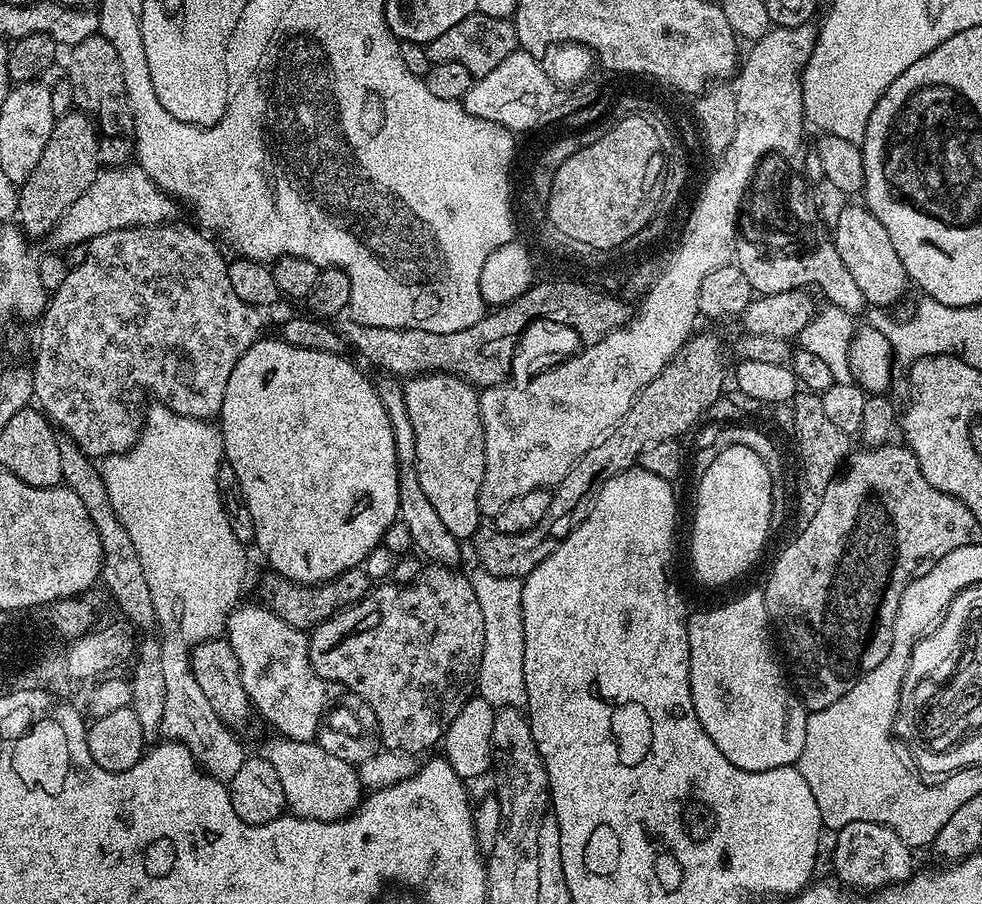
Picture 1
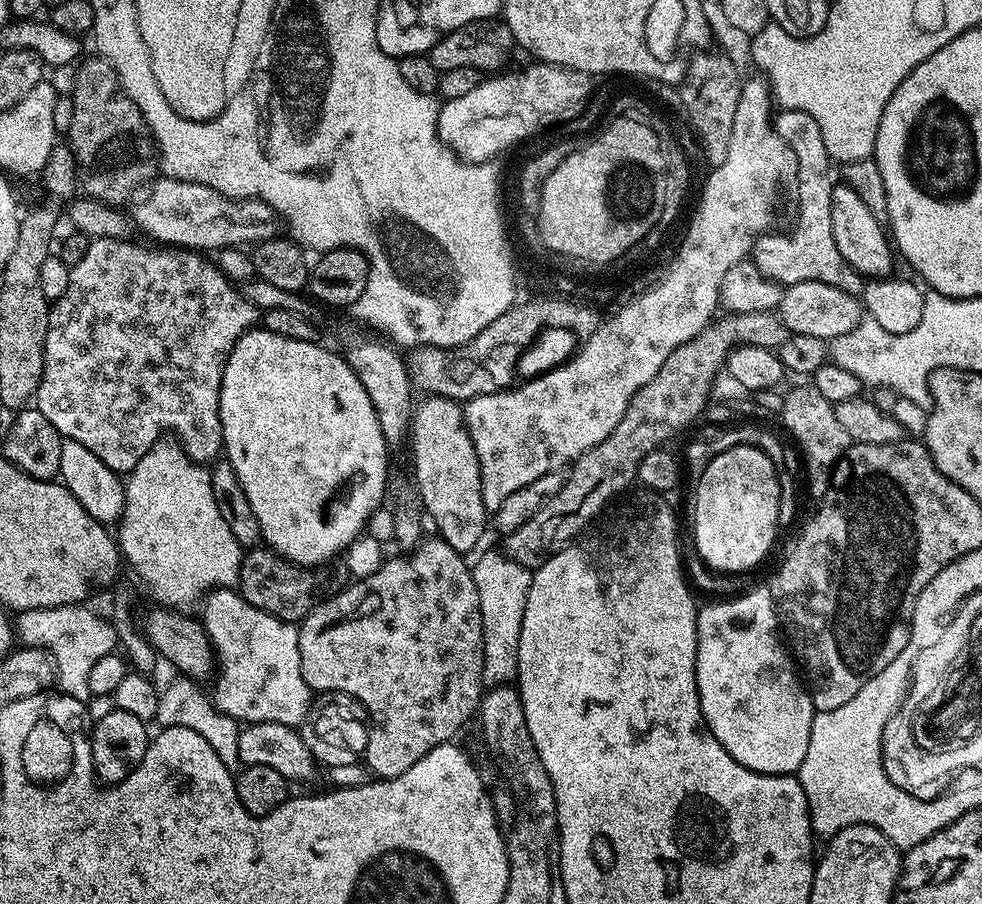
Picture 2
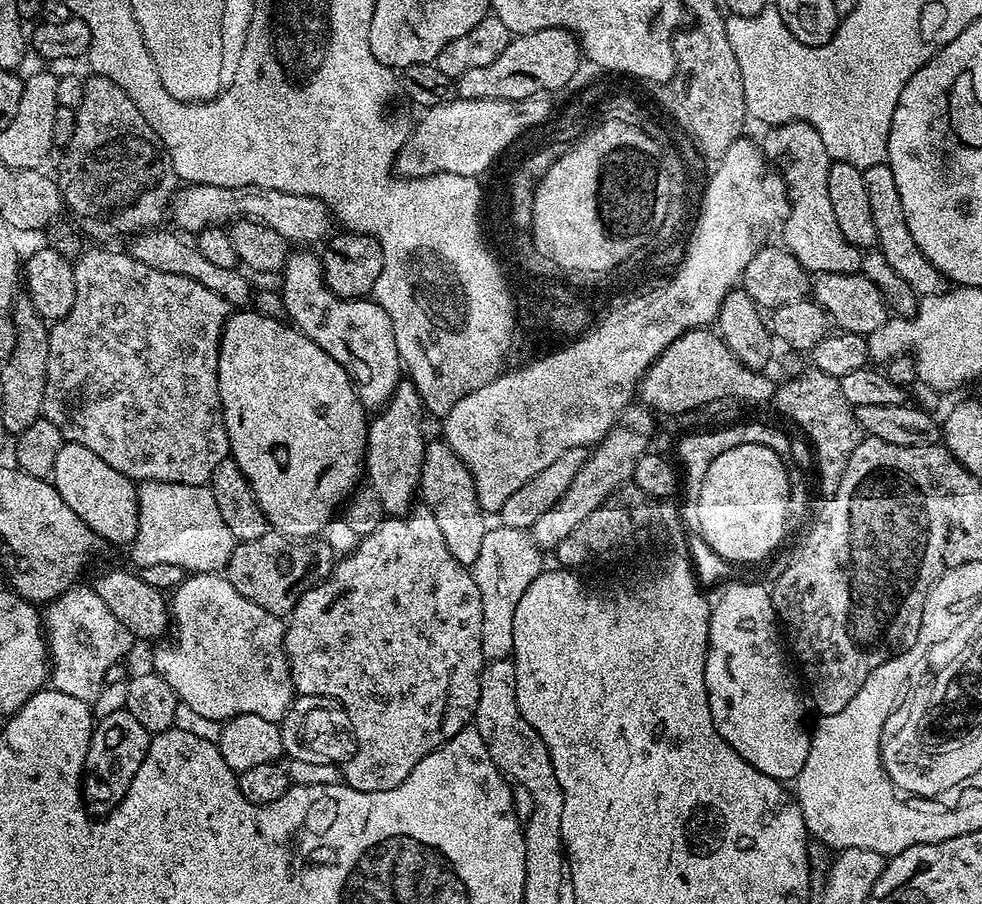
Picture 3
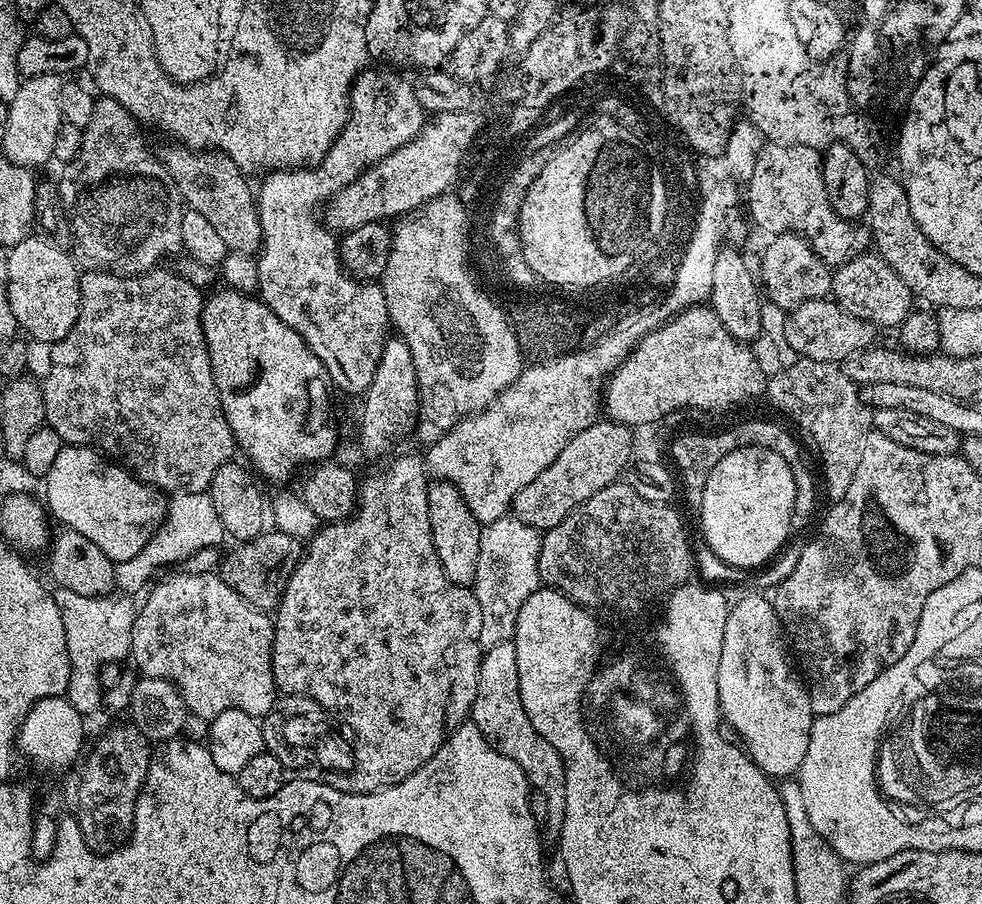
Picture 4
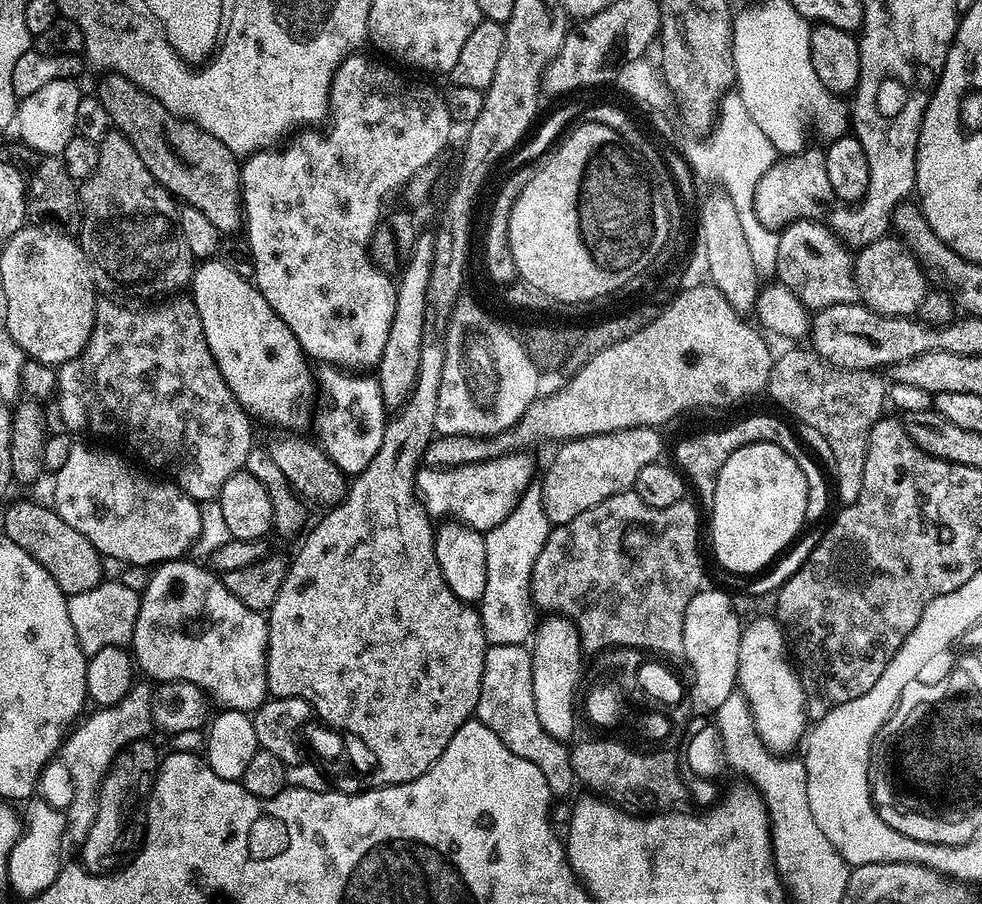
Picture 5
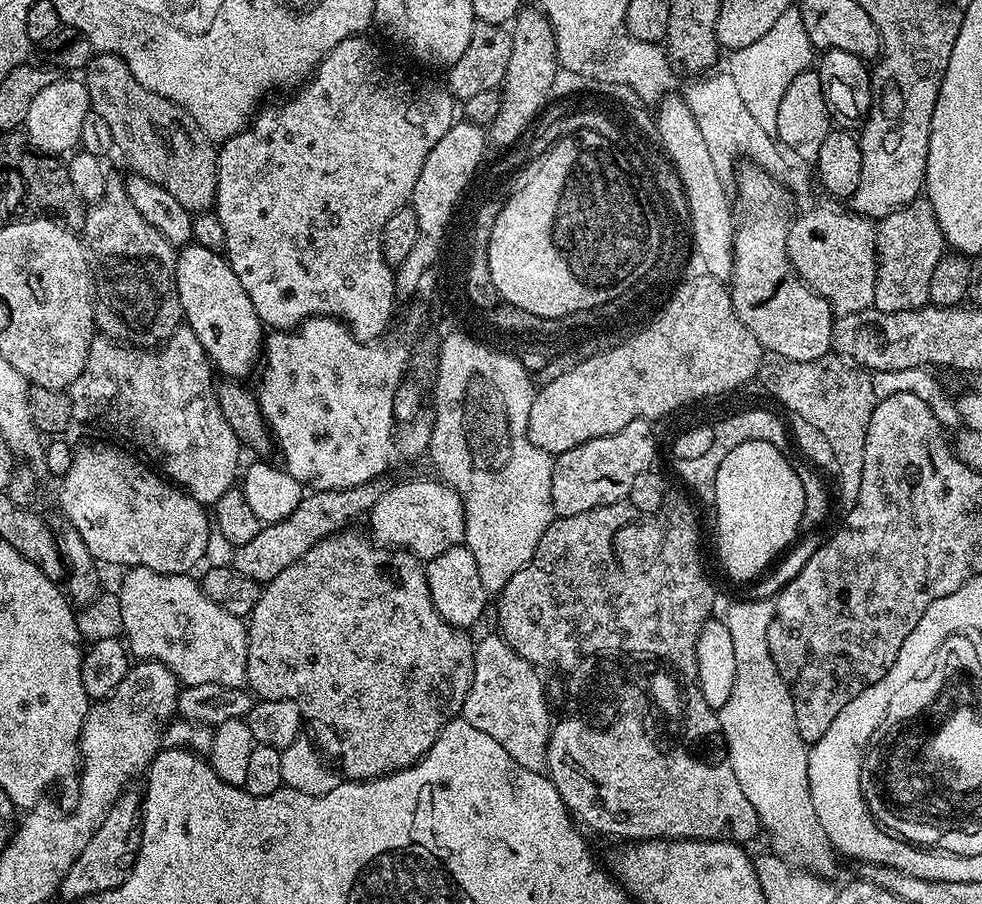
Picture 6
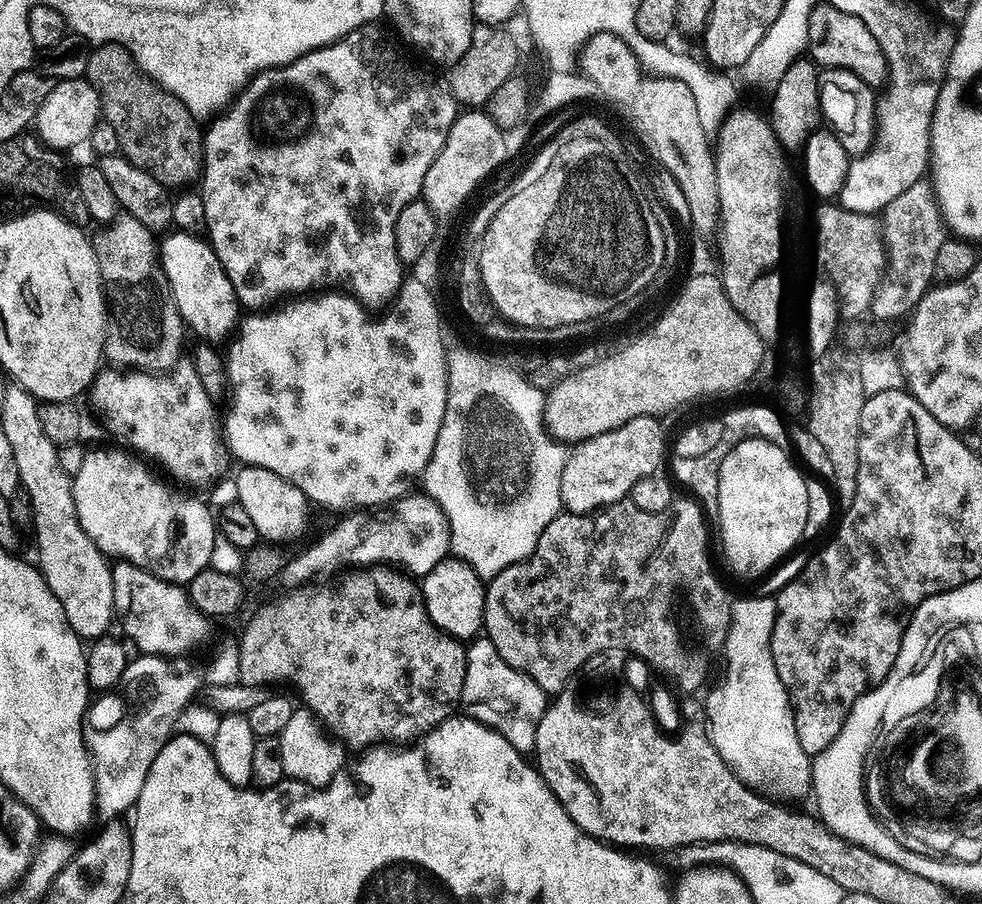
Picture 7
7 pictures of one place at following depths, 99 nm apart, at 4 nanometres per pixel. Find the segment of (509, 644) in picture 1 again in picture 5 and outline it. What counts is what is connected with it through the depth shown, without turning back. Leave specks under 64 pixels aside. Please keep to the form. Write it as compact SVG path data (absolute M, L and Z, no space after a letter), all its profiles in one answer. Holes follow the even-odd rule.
M524 494L512 512L499 524L483 533L486 550L486 578L484 593L478 601L480 619L484 622L484 635L492 642L524 642L530 636L528 583L534 562L542 550L550 531L539 495Z

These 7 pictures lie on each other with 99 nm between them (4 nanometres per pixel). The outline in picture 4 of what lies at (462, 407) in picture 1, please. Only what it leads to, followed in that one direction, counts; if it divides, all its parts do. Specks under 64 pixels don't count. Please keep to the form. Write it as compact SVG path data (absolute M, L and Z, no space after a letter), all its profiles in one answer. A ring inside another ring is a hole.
M433 479L428 486L428 513L434 550L442 562L442 568L455 584L471 585L478 570L482 526L474 518L458 486L452 484L451 480Z

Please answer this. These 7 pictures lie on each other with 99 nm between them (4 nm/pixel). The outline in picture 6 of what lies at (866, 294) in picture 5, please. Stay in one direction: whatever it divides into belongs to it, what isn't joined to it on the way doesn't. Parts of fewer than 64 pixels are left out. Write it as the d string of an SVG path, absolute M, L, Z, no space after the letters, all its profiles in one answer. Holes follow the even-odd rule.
M917 198L883 217L876 230L874 306L883 312L925 307L929 303L930 278L945 253L946 237L927 199Z

